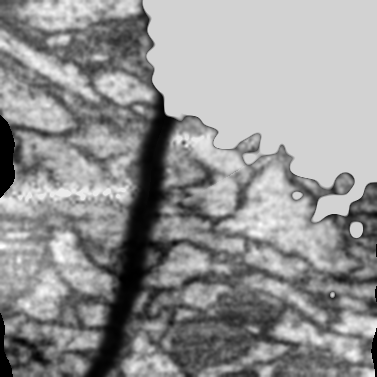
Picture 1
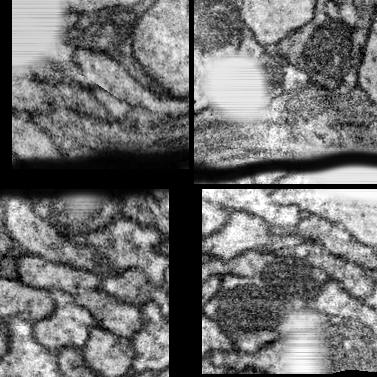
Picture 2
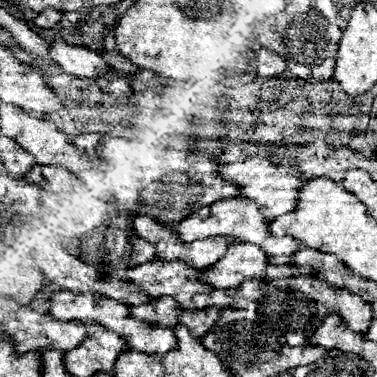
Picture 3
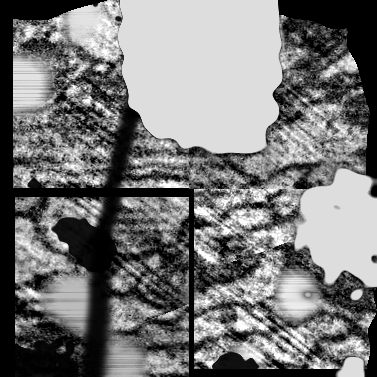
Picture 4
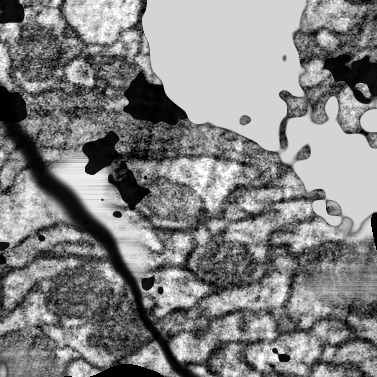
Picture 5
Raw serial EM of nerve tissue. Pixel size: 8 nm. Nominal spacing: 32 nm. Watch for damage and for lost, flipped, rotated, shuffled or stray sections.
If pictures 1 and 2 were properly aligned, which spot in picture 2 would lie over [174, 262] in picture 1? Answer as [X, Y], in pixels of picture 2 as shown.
[228, 231]

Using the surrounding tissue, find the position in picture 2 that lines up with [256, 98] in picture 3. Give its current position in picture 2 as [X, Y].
[281, 112]

